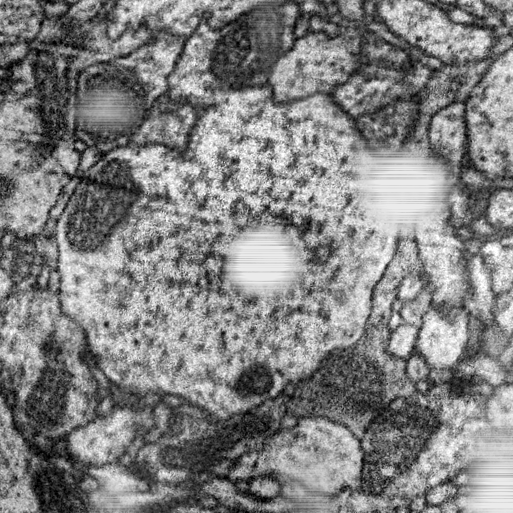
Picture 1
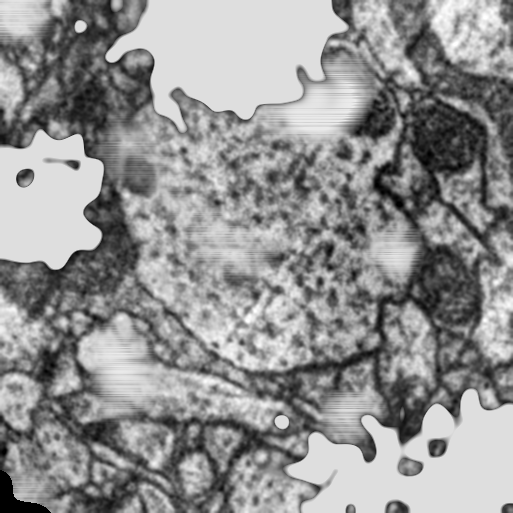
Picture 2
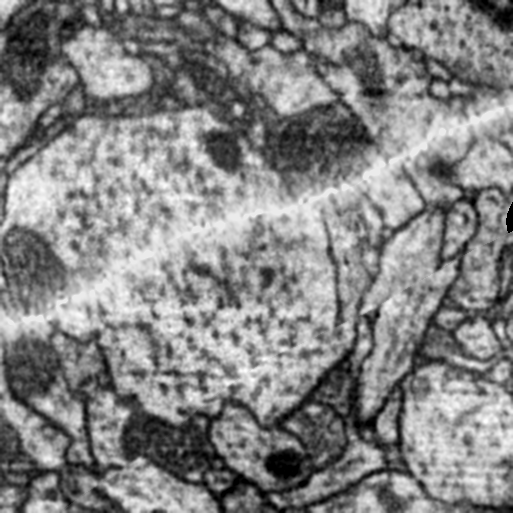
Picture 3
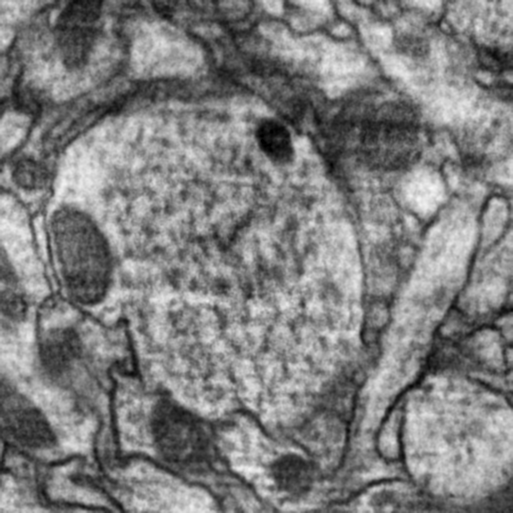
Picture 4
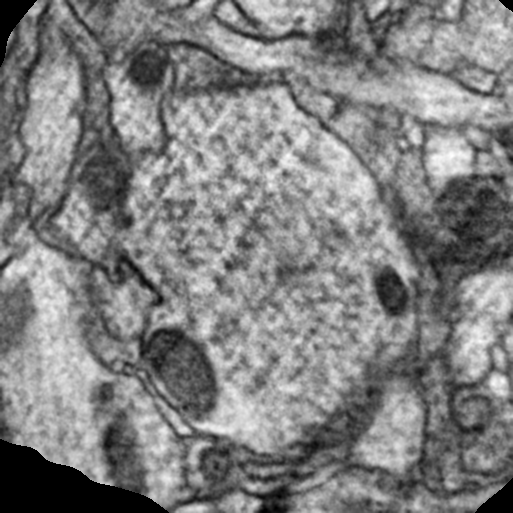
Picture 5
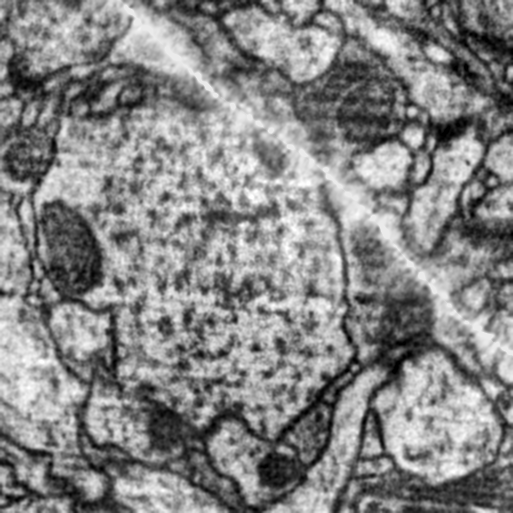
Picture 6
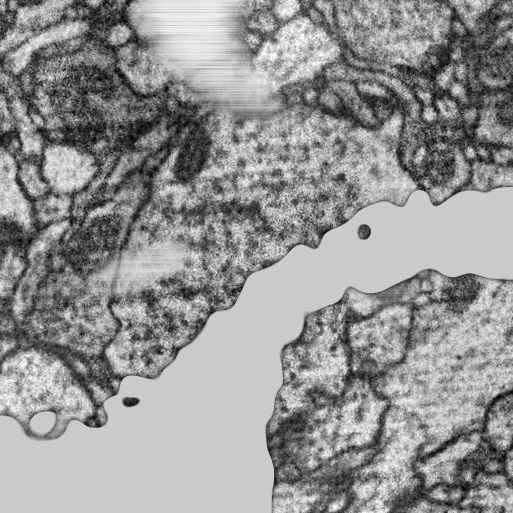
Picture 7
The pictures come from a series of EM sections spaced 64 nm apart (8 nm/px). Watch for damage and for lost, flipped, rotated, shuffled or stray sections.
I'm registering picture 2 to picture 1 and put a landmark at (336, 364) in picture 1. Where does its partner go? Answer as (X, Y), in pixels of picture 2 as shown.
(120, 252)

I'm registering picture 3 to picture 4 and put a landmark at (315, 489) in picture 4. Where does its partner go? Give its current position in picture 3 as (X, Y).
(314, 482)

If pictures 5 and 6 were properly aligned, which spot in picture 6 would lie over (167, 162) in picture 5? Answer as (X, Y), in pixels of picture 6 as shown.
(217, 393)

